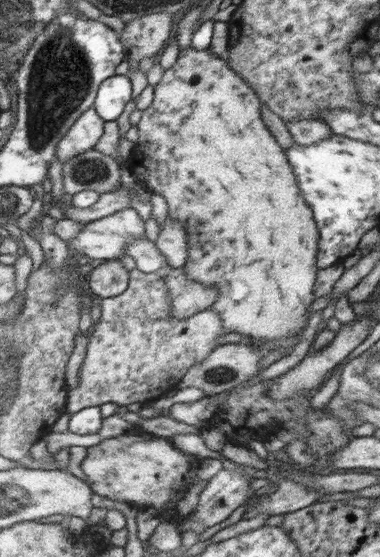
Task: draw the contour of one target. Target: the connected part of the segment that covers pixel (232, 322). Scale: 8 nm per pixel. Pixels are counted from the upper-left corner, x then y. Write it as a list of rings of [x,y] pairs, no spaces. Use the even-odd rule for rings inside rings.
[[[190,45],[178,50],[173,65],[163,71],[161,80],[153,89],[151,105],[142,111],[142,117],[137,124],[139,135],[137,153],[133,153],[133,161],[129,161],[129,165],[133,165],[132,173],[137,181],[143,181],[146,186],[151,188],[152,193],[158,193],[165,199],[169,219],[179,221],[179,223],[191,221],[187,231],[188,259],[182,268],[190,280],[217,288],[216,300],[210,305],[210,308],[218,314],[226,331],[248,337],[250,339],[249,346],[259,348],[263,354],[271,352],[275,348],[280,352],[290,353],[298,341],[299,334],[306,327],[309,315],[311,315],[311,312],[307,312],[307,307],[315,299],[312,287],[317,270],[319,270],[315,267],[318,233],[311,215],[311,208],[304,202],[296,174],[293,173],[292,165],[285,157],[282,147],[275,143],[274,137],[271,137],[271,131],[265,129],[263,123],[255,123],[255,121],[259,121],[259,117],[262,117],[259,115],[257,96],[235,71],[231,71],[227,67],[225,60],[209,54],[206,49],[197,51]]]

